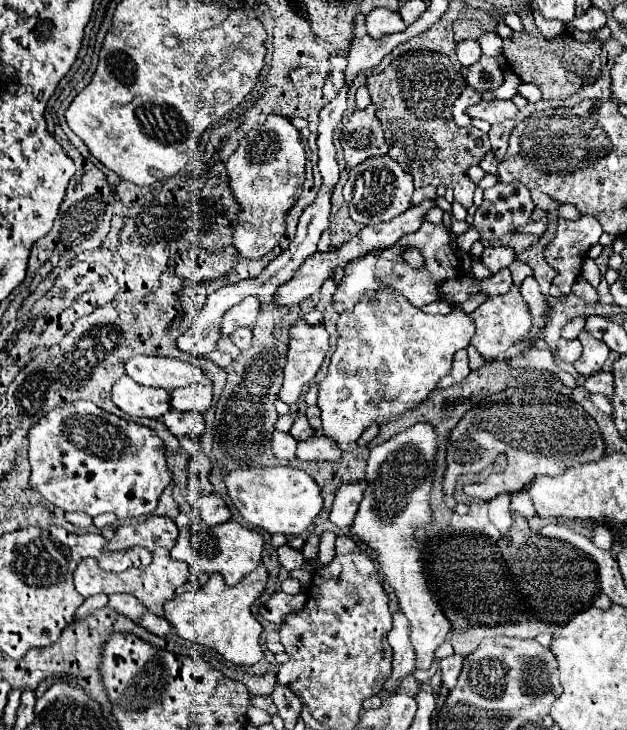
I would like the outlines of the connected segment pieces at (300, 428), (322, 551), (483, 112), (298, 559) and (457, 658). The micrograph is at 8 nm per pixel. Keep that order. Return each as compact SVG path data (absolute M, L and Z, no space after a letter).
M296 418L292 428L290 428L290 434L296 438L296 440L308 440L314 436L314 430L310 428L310 424L304 420L304 418Z
M326 530L322 532L320 536L320 546L318 546L318 554L316 554L316 564L324 566L328 564L332 558L334 558L334 540L336 540L336 534L332 530Z
M482 100L482 102L466 108L466 114L470 118L480 118L480 120L486 120L488 124L504 122L504 120L512 118L516 112L518 112L518 108L514 106L512 100L490 100L490 102Z
M280 546L278 548L278 560L280 564L290 572L294 568L302 568L304 566L304 556L300 550L294 550L290 546Z
M452 654L452 656L440 660L442 684L444 684L446 688L450 688L450 690L456 686L456 678L458 678L458 674L460 674L462 660L464 660L464 656L460 656L460 654Z

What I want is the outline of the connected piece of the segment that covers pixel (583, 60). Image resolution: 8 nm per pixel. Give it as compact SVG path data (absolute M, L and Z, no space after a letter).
M522 10L520 18L524 24L524 30L512 32L508 38L504 38L502 54L508 60L508 66L512 72L516 72L524 82L532 82L540 88L544 100L568 98L574 92L578 92L580 86L600 78L600 52L602 52L600 42L596 40L578 42L570 36L570 32L562 32L556 38L546 40L536 28L530 10Z

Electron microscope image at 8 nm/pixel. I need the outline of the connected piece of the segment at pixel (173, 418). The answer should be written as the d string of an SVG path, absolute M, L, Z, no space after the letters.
M168 410L168 414L162 416L166 428L180 436L200 436L204 432L204 416L202 414L192 414L192 412L178 412L178 410Z

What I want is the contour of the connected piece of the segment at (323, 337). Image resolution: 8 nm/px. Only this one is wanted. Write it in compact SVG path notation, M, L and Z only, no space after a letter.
M298 320L288 332L290 342L286 352L284 384L278 392L278 398L286 404L294 404L298 402L302 388L316 376L330 344L328 332L322 324L310 326L304 320Z

